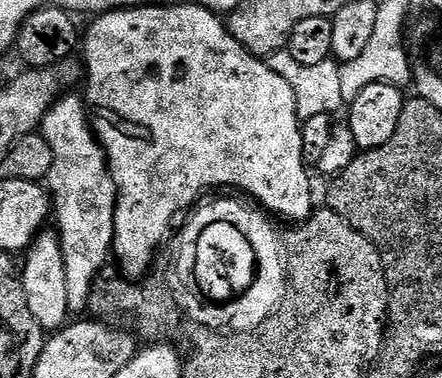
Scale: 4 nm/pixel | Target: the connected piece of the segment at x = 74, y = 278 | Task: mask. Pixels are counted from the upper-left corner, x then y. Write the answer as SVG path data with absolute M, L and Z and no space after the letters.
M66 93L62 98L57 99L52 105L52 109L48 109L48 113L44 117L42 126L40 128L40 134L44 136L52 145L52 169L48 176L48 194L52 200L52 215L56 220L58 218L58 228L56 233L62 241L62 252L64 253L64 267L66 269L66 276L68 277L68 305L71 312L78 313L86 307L86 303L91 302L91 295L96 290L96 284L94 284L94 278L101 273L106 267L106 262L111 262L112 252L114 249L114 218L116 217L116 205L118 204L118 190L116 185L112 181L112 173L110 172L110 162L106 159L106 148L103 147L98 136L94 133L94 126L90 123L90 112L84 102L81 94L78 93Z

